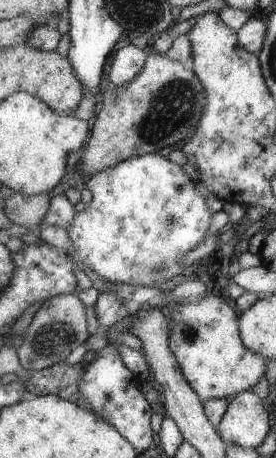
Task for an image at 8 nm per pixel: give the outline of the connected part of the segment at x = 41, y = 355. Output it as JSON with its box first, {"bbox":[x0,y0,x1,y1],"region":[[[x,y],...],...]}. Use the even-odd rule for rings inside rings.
{"bbox":[17,294,88,373],"region":[[[77,294],[56,295],[49,302],[45,302],[35,314],[36,319],[28,328],[26,339],[20,344],[17,354],[21,367],[29,373],[42,371],[55,364],[68,359],[68,355],[80,347],[88,339],[88,315],[86,315],[86,305]],[[41,369],[41,370],[38,370]]]}

